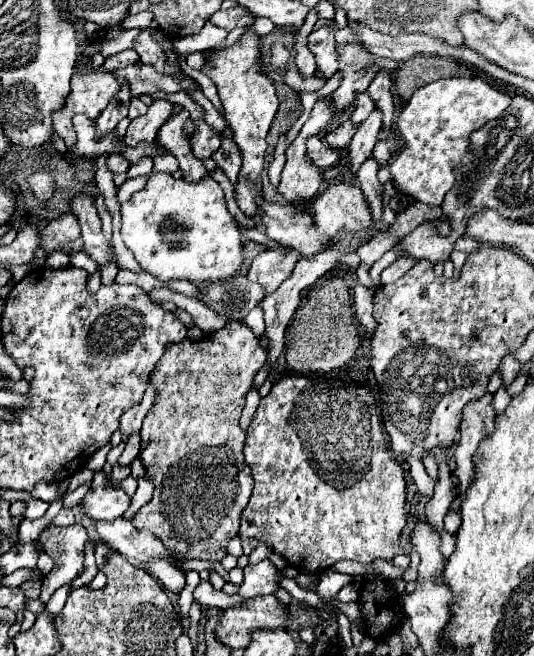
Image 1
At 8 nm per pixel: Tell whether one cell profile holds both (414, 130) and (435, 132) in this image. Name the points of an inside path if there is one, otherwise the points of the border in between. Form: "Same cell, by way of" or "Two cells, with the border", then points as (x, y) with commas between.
Same cell, by way of (425, 131)

